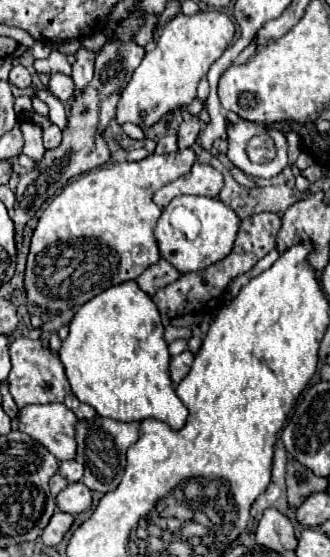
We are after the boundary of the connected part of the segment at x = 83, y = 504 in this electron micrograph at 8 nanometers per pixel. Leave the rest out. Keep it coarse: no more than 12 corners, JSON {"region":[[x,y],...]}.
{"region":[[83,482],[69,484],[57,506],[67,514],[87,512],[93,504]]}

